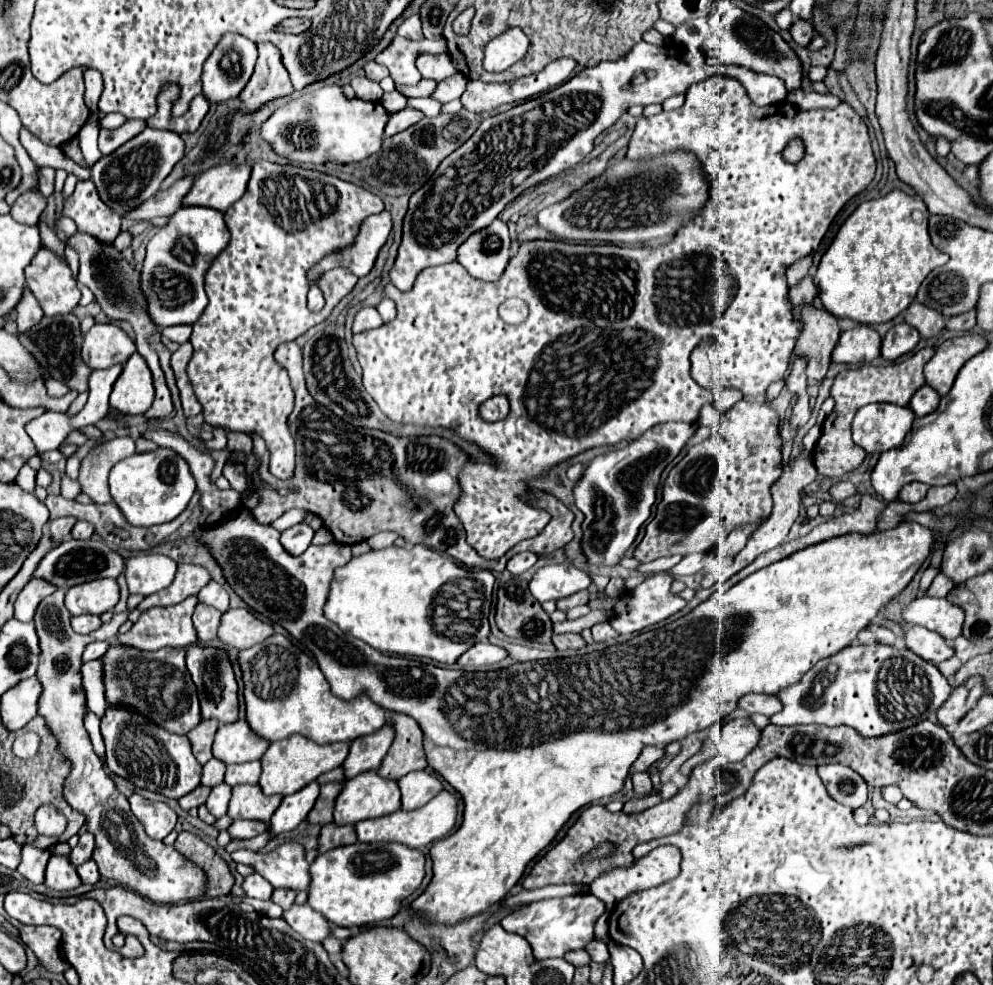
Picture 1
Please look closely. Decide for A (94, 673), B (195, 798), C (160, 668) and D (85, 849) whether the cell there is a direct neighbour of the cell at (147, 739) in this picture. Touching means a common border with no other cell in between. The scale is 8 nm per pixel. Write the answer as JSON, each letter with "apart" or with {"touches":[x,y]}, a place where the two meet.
{"A":{"touches":[104,710]},"B":{"touches":[188,792]},"C":{"touches":[148,717]},"D":"apart"}

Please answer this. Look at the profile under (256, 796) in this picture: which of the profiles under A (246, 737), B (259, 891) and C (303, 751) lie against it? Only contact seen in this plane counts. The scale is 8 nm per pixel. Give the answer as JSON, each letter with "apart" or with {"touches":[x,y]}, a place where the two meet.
{"A":"apart","B":"apart","C":{"touches":[269,795]}}

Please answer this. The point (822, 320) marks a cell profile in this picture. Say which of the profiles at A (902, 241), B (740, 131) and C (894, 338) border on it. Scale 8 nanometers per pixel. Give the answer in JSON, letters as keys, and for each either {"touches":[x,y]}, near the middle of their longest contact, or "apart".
{"A":{"touches":[830,311]},"B":{"touches":[799,336]},"C":"apart"}

